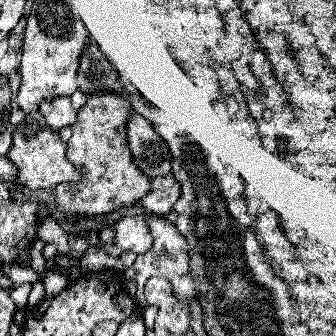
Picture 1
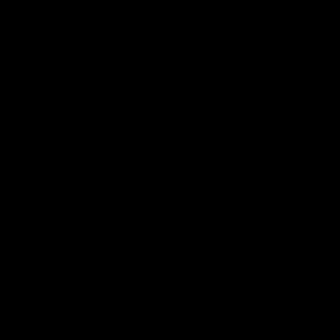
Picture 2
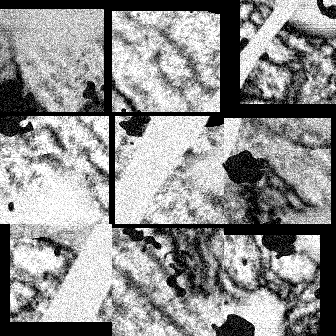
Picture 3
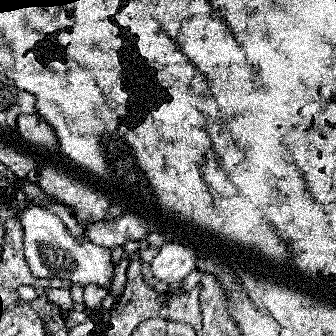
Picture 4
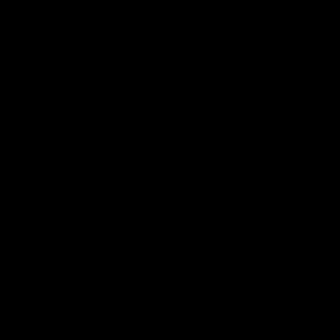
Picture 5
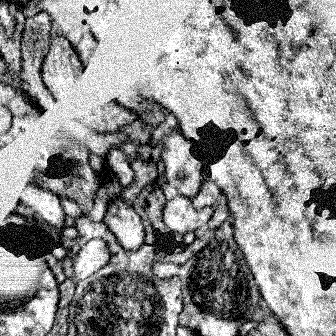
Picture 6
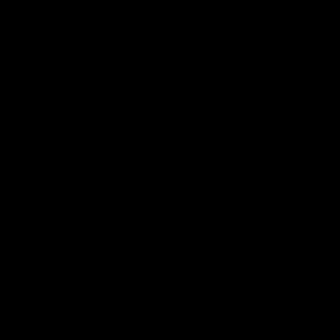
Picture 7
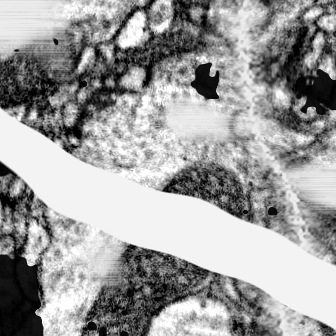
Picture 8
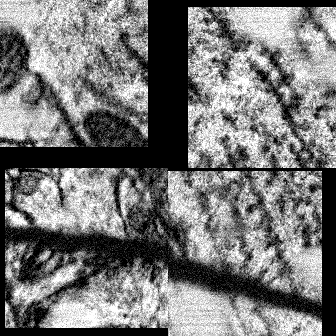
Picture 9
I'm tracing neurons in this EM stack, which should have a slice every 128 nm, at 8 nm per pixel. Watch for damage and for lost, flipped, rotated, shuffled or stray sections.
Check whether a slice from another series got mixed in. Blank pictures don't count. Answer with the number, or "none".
8

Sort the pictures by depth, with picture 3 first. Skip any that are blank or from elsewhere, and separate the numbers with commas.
3, 6, 4, 9, 1

